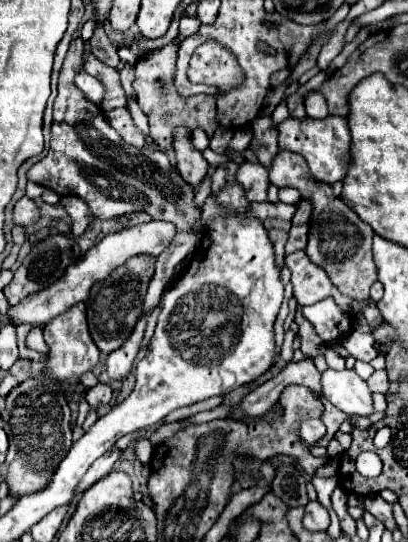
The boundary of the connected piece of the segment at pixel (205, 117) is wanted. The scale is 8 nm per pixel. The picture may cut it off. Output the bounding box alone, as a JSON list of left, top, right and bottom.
[133,39,217,151]

